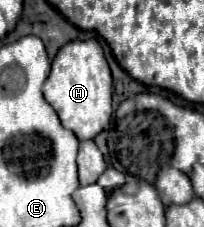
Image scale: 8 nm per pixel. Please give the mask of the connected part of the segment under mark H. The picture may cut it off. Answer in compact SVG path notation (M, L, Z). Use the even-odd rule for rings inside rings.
M96 39L66 43L52 61L52 71L44 83L44 99L58 113L62 125L80 141L94 139L112 122L112 75Z

